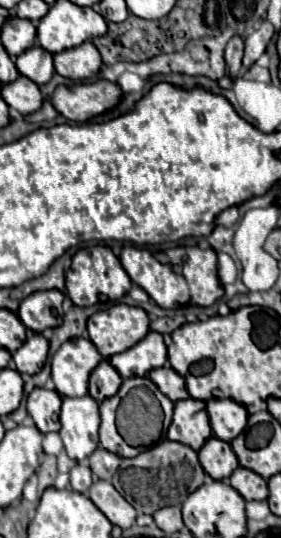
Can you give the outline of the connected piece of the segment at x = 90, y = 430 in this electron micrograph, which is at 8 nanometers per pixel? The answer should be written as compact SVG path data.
M90 394L78 398L66 396L60 408L60 424L60 436L68 456L84 462L98 448L98 402Z

